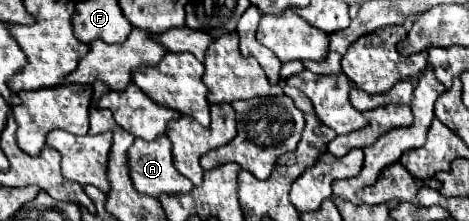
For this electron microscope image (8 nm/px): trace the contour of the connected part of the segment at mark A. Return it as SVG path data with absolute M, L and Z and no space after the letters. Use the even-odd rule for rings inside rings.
M159 136L151 142L137 138L133 142L133 146L127 150L127 166L129 166L129 176L131 182L135 186L137 192L147 194L147 196L159 196L161 192L189 192L191 190L191 182L177 172L177 168L173 166L173 156L171 156L171 142L167 136Z

